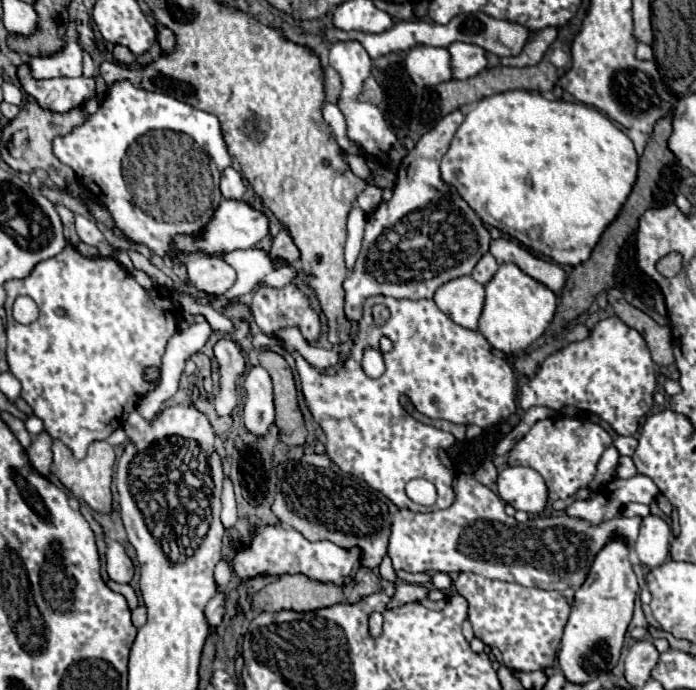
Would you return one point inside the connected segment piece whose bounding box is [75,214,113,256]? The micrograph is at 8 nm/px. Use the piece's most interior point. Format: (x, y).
(88, 232)

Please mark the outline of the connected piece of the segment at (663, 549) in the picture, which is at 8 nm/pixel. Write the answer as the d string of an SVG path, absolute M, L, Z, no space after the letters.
M655 514L645 516L639 528L639 538L633 546L639 560L649 568L663 564L669 556L669 536L671 528L663 518Z

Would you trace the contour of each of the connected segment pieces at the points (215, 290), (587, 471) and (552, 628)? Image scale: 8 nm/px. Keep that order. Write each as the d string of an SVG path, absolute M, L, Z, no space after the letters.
M189 256L187 258L189 282L203 294L225 294L235 284L235 270L223 258Z
M567 416L537 422L509 452L509 466L529 466L537 470L549 488L549 500L565 500L585 488L597 470L597 462L613 438L599 424Z
M463 572L455 578L457 592L469 602L469 620L473 632L487 646L501 650L503 664L509 670L543 670L555 660L561 634L569 618L569 602L561 592L547 592L537 588L525 588L521 584L489 580L485 576Z

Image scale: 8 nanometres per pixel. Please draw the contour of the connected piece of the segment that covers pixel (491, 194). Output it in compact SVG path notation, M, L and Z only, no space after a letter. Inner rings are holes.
M509 90L509 92L487 96L479 102L475 102L473 108L469 108L463 124L459 126L457 134L451 140L447 154L443 156L441 176L445 182L453 184L459 190L459 194L469 202L469 206L481 216L481 220L485 224L491 224L491 226L503 230L505 234L517 238L523 246L529 246L529 248L553 258L557 264L577 266L591 256L591 250L599 242L601 234L617 218L621 206L625 204L627 196L631 194L631 188L637 180L637 152L635 152L629 136L619 126L615 126L605 114L601 114L599 110L595 110L591 106L585 106L579 102L565 102L565 100L547 100L541 94L527 92L527 90Z

